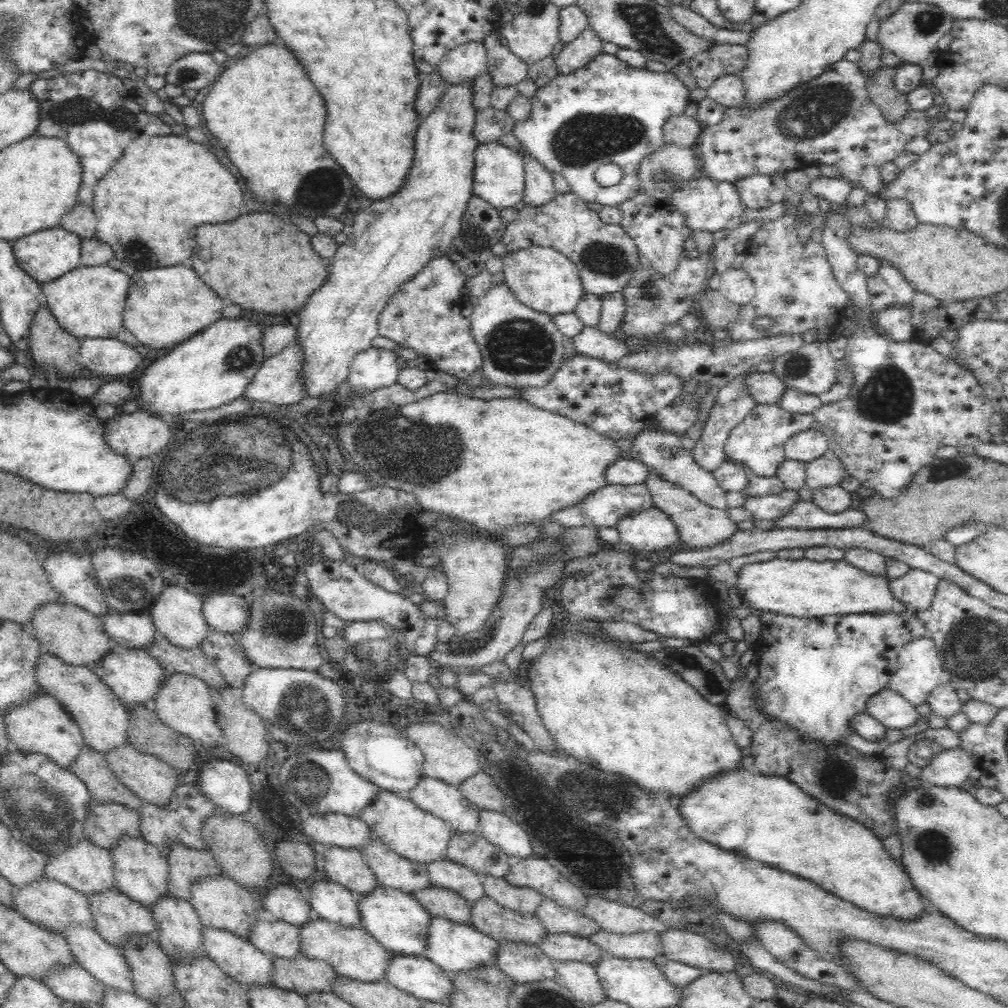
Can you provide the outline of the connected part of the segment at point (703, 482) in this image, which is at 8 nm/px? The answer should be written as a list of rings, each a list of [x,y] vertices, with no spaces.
[[[646,428],[645,431],[639,431],[635,435],[634,446],[632,446],[632,450],[627,452],[628,458],[638,454],[644,464],[647,464],[650,469],[656,469],[666,481],[690,492],[692,496],[703,504],[708,504],[711,508],[726,511],[729,508],[726,502],[727,493],[720,488],[713,473],[704,471],[696,464],[692,453],[682,447],[680,440],[681,437],[678,438],[674,434],[662,434],[662,432],[648,431]]]

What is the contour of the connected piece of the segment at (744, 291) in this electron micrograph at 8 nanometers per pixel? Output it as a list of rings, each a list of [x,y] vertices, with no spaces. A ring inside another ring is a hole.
[[[733,267],[722,273],[719,291],[724,298],[740,306],[750,302],[755,295],[755,287],[749,274]]]

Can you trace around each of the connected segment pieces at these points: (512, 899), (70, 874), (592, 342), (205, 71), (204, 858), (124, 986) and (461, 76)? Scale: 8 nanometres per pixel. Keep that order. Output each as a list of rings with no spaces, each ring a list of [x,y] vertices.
[[[482,876],[485,895],[501,907],[508,908],[520,915],[534,915],[544,900],[539,891],[528,887],[512,886],[505,878]]]
[[[82,838],[77,845],[68,848],[68,850],[48,857],[45,866],[45,877],[48,880],[56,880],[86,896],[97,895],[115,888],[114,861],[111,852],[107,848],[93,845],[86,838]]]
[[[583,327],[571,338],[576,355],[586,355],[592,359],[613,364],[628,352],[628,346],[614,335],[604,334],[596,327]]]
[[[192,52],[176,60],[165,75],[165,82],[176,84],[183,90],[199,91],[204,86],[218,80],[222,66],[218,65],[210,53]]]
[[[174,843],[165,855],[169,864],[169,893],[176,898],[191,902],[191,888],[195,882],[224,875],[222,867],[208,850],[197,851]]]
[[[72,925],[63,932],[67,940],[69,949],[72,955],[76,957],[78,965],[84,968],[92,977],[99,980],[99,982],[108,990],[120,990],[121,992],[128,992],[134,994],[134,977],[132,977],[132,969],[126,961],[123,952],[120,948],[108,944],[94,929],[90,927],[81,927],[80,925]]]
[[[462,44],[443,57],[436,72],[448,86],[473,82],[488,69],[488,58],[483,44]]]

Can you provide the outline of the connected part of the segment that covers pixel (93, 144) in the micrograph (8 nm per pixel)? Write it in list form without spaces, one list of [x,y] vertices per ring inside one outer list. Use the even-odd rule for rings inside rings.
[[[84,70],[50,78],[36,77],[26,89],[34,95],[40,107],[37,128],[31,137],[64,140],[78,155],[82,167],[78,204],[92,204],[96,182],[112,168],[112,164],[116,164],[130,140],[141,135],[172,134],[170,125],[164,123],[158,114],[142,110],[136,90],[124,87],[122,79],[108,73]]]

